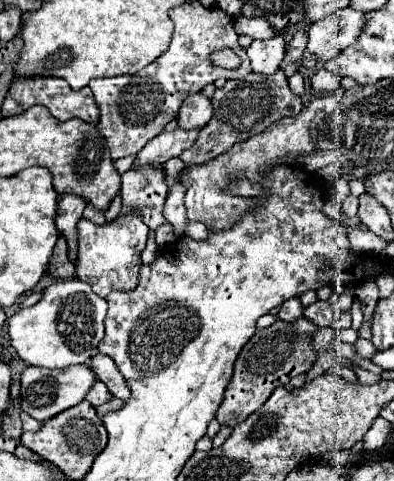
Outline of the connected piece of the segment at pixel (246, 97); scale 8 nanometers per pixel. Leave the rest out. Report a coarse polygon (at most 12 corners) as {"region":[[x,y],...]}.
{"region":[[282,69],[228,81],[214,115],[180,155],[186,167],[226,153],[274,121],[302,99]]}

